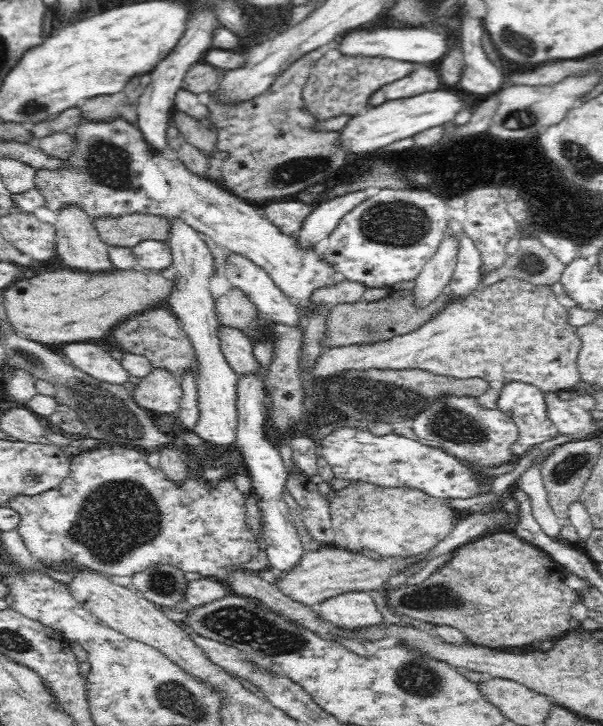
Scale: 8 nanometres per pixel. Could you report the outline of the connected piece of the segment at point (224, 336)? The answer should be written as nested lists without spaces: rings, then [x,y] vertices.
[[[220,327],[221,351],[238,375],[256,372],[260,365],[253,353],[253,342],[238,329]]]

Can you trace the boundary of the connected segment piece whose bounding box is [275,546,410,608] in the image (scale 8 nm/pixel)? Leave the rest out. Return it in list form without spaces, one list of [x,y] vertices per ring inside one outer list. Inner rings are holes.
[[[337,546],[324,547],[315,551],[305,551],[296,567],[279,572],[275,587],[291,600],[316,607],[320,602],[348,593],[349,591],[370,591],[383,588],[382,584],[400,570],[410,564],[408,558],[385,557],[384,560],[370,560],[364,554],[355,553],[348,549],[339,549]],[[398,562],[398,570],[392,570],[392,564]]]

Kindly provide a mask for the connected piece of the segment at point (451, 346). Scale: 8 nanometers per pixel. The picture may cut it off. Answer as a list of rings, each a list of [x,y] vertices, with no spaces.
[[[508,277],[473,292],[467,299],[450,300],[444,310],[408,334],[397,335],[396,338],[386,339],[384,342],[324,348],[322,354],[314,360],[314,364],[308,368],[308,377],[318,380],[331,378],[349,370],[365,371],[371,368],[378,370],[420,368],[432,374],[454,378],[484,378],[489,382],[498,380],[504,383],[518,380],[534,384],[540,390],[551,393],[569,389],[580,382],[577,358],[581,341],[576,329],[577,327],[568,325],[568,308],[559,303],[551,286],[542,284],[536,286]]]

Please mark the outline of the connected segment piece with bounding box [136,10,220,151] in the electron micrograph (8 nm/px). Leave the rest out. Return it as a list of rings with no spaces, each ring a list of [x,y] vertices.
[[[202,10],[196,16],[192,16],[192,20],[186,26],[184,38],[178,42],[176,50],[172,50],[172,54],[168,54],[168,58],[164,58],[164,62],[160,62],[160,66],[156,66],[152,70],[152,82],[150,82],[150,86],[146,86],[144,94],[139,98],[138,121],[136,124],[140,127],[148,146],[151,146],[154,150],[168,151],[168,132],[166,128],[172,124],[171,114],[175,106],[174,94],[180,90],[184,74],[190,70],[190,66],[204,56],[204,52],[208,51],[208,46],[212,48],[212,34],[219,25],[216,15],[212,14],[212,10]]]

